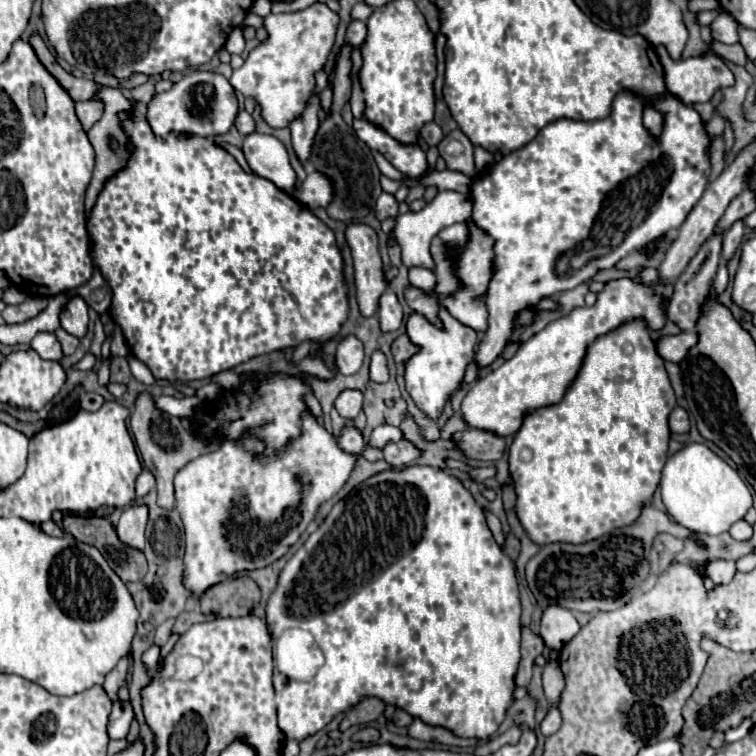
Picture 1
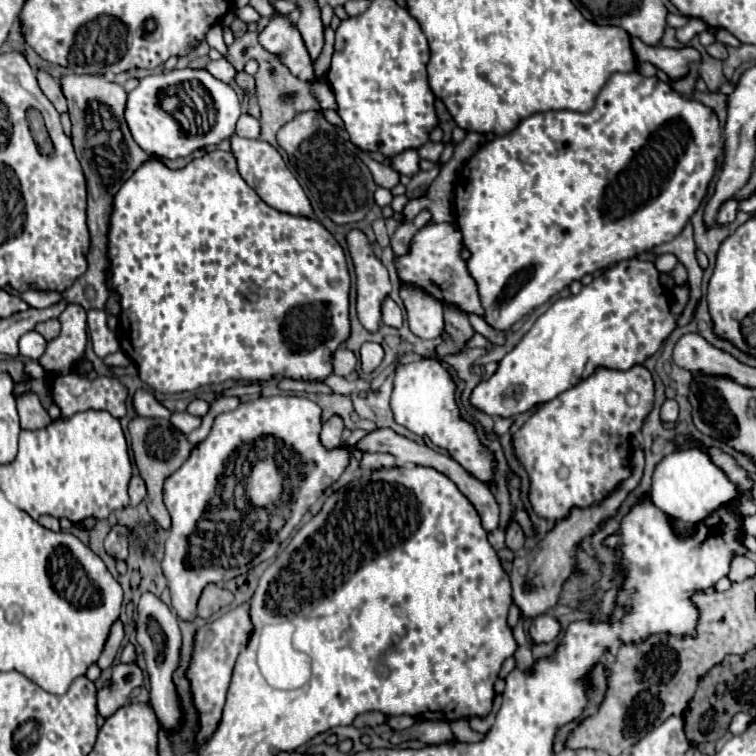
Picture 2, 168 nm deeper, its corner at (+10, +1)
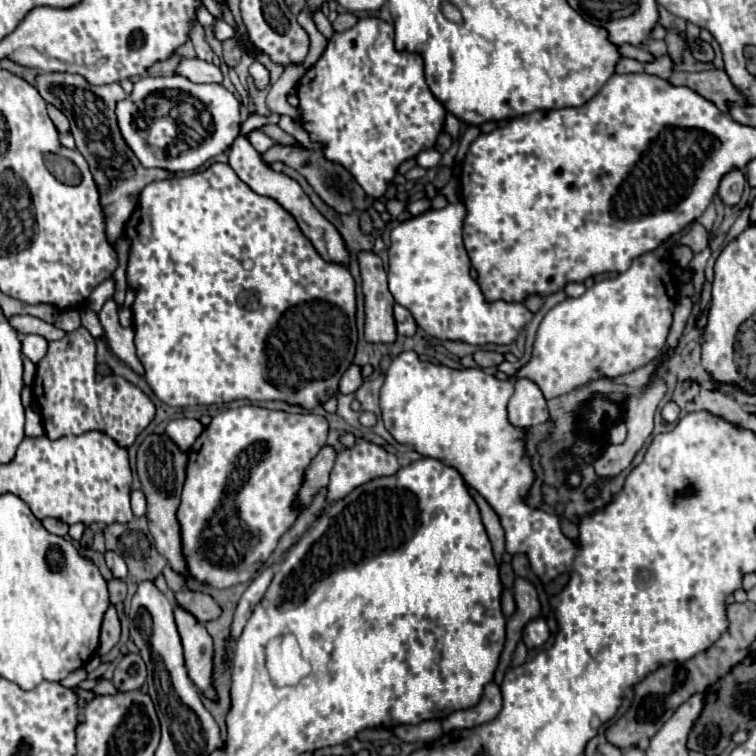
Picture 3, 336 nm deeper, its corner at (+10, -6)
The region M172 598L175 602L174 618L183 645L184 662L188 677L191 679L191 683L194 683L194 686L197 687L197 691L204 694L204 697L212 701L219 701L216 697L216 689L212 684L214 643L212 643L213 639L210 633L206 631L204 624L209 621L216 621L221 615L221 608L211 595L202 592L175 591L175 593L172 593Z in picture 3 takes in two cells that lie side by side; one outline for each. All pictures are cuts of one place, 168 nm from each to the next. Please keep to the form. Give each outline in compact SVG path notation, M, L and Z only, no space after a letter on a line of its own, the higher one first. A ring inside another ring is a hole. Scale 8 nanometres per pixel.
M175 591L172 593L175 604L194 615L199 623L216 621L221 615L218 602L211 595L194 591Z
M175 604L175 623L183 645L186 672L199 693L212 701L219 701L212 684L214 663L214 643L204 623L199 623L194 615Z

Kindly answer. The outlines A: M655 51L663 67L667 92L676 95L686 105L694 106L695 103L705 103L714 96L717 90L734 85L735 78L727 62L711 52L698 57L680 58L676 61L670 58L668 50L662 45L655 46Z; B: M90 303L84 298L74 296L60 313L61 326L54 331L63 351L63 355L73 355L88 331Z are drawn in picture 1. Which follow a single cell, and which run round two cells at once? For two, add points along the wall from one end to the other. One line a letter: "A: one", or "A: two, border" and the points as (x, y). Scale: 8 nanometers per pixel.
A: one
B: two, border (61, 325), (70, 333), (78, 340)

